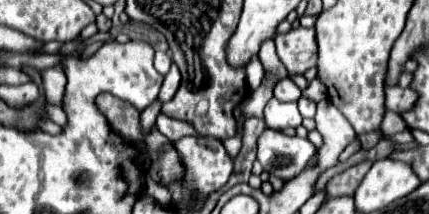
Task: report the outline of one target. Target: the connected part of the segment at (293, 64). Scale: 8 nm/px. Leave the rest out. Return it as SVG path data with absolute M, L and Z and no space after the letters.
M308 27L290 29L288 33L278 35L274 41L278 57L290 75L304 73L306 69L316 65L318 43L314 39L314 29Z

